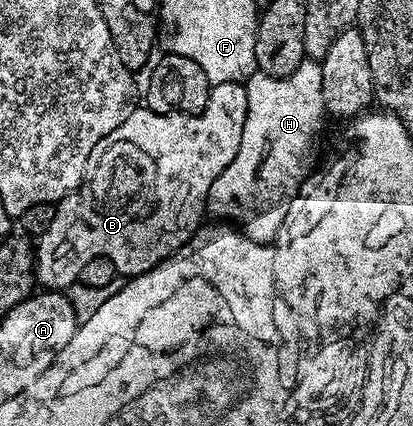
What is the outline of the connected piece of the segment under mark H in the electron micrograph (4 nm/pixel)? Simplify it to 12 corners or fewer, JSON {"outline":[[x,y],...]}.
{"outline":[[322,70],[254,71],[211,213],[277,237],[307,175]]}

